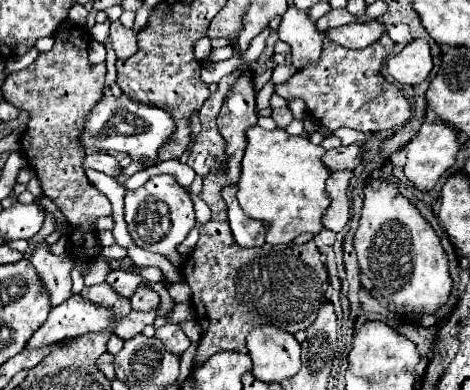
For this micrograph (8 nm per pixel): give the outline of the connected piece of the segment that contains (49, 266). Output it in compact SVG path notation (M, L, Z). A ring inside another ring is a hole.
M44 241L32 249L30 263L36 267L38 275L42 277L44 287L50 293L52 307L60 305L62 301L66 301L66 297L72 295L72 279L70 279L72 259L52 255L50 245Z

